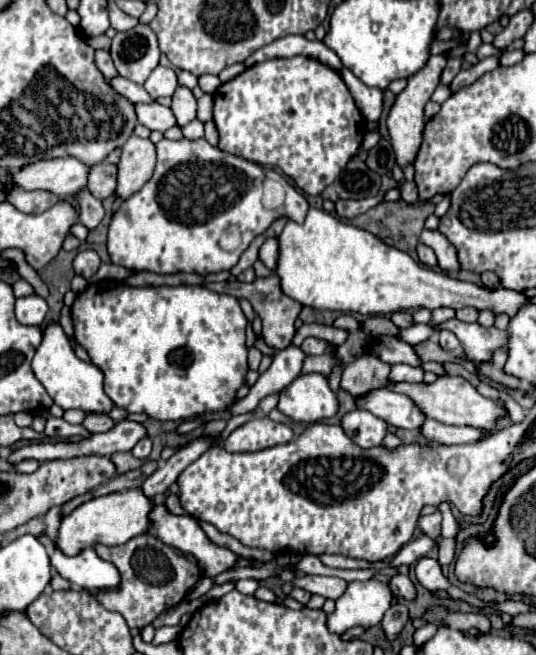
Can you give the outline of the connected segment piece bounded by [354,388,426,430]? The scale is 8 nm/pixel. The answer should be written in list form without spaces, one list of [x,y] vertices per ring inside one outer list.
[[[386,388],[370,390],[368,394],[354,398],[354,402],[356,402],[356,408],[364,408],[372,412],[374,416],[382,418],[388,426],[394,426],[394,428],[418,430],[426,420],[424,414],[414,406],[410,398],[406,398],[404,394],[390,392]]]

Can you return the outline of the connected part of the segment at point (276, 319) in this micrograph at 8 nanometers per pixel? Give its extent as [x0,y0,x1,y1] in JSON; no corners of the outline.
[206,274,302,350]

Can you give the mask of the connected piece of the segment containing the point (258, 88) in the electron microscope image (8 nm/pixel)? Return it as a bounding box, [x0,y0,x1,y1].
[214,56,368,196]

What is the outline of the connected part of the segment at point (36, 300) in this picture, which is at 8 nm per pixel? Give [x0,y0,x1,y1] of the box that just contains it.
[14,294,48,326]

